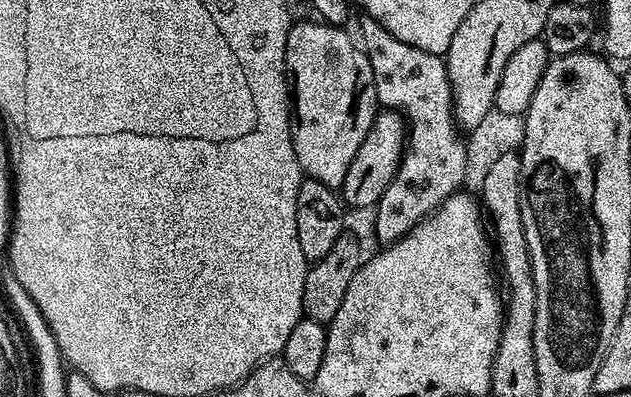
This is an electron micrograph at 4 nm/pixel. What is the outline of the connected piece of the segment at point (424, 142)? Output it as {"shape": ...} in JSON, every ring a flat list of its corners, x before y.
{"shape":[[368,17,362,20,359,39,366,57,371,61,371,73,375,73,377,102,382,108,399,112,407,124,405,154,401,157,401,164,391,185,387,185,383,197,376,205,377,216,373,219,373,231,377,234,378,244,388,245,402,239,408,231,415,229,415,225,432,215,444,199,462,190,461,182,467,179,467,147,457,120,453,118,453,90,447,77,444,58,423,49,415,49,415,45,407,45,407,41,399,41,399,37,387,33,379,21]]}

